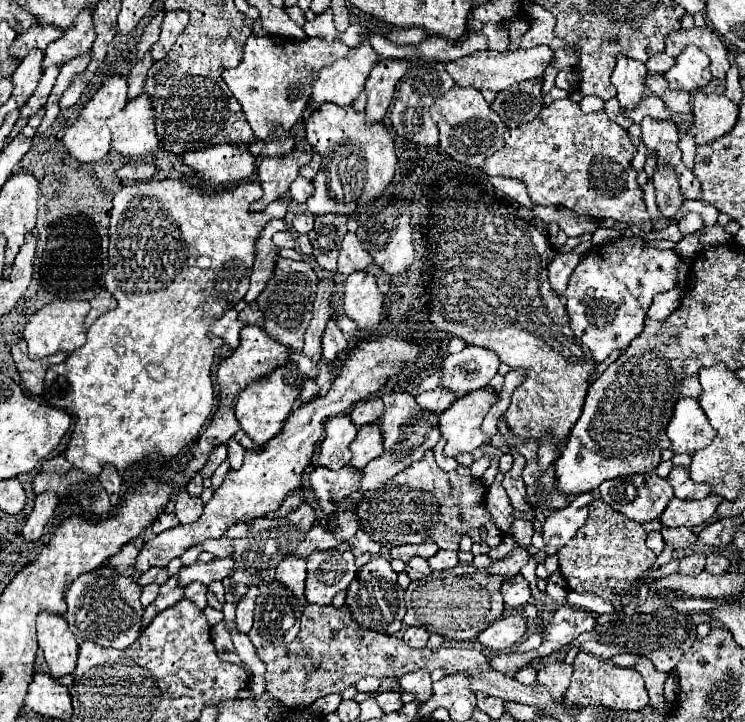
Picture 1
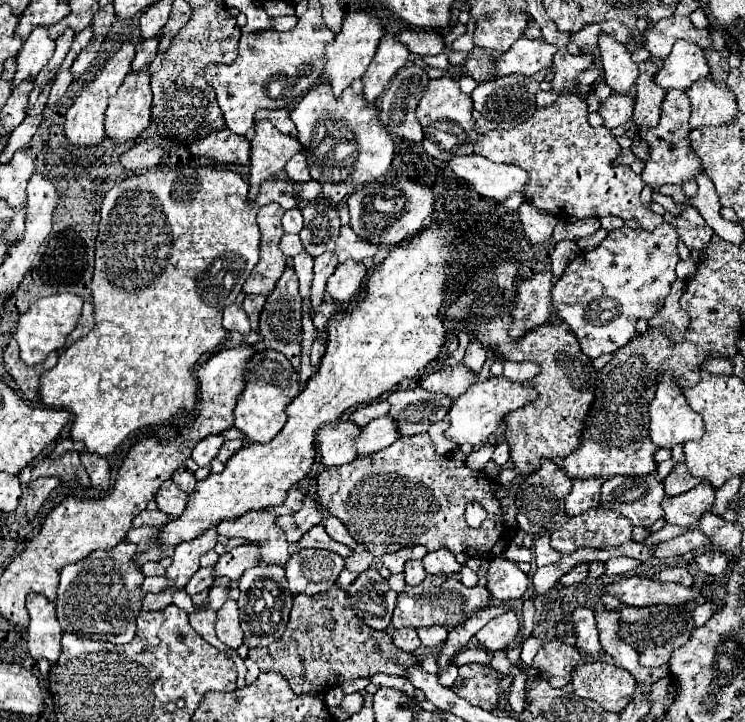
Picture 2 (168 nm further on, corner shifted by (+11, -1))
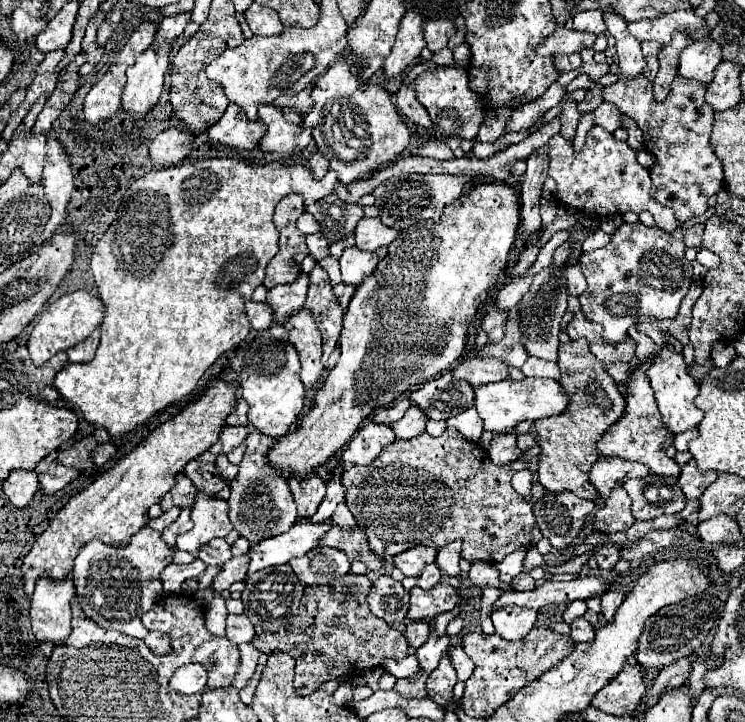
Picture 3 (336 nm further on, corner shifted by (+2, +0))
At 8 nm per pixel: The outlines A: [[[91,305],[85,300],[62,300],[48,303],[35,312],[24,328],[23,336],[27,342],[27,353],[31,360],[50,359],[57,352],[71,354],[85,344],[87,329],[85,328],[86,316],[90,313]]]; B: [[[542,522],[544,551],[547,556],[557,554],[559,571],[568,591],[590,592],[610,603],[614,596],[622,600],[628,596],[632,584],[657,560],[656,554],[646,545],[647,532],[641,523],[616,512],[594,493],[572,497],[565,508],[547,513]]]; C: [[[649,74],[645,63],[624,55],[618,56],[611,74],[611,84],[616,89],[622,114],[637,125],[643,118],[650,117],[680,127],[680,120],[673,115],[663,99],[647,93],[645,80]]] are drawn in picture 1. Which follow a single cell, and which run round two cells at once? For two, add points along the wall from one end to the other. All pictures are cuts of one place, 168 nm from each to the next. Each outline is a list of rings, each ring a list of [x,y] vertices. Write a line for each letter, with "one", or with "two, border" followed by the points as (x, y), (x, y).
A: one
B: two, border (596, 495), (588, 504), (585, 520), (557, 553)
C: two, border (646, 92), (634, 109), (622, 112)

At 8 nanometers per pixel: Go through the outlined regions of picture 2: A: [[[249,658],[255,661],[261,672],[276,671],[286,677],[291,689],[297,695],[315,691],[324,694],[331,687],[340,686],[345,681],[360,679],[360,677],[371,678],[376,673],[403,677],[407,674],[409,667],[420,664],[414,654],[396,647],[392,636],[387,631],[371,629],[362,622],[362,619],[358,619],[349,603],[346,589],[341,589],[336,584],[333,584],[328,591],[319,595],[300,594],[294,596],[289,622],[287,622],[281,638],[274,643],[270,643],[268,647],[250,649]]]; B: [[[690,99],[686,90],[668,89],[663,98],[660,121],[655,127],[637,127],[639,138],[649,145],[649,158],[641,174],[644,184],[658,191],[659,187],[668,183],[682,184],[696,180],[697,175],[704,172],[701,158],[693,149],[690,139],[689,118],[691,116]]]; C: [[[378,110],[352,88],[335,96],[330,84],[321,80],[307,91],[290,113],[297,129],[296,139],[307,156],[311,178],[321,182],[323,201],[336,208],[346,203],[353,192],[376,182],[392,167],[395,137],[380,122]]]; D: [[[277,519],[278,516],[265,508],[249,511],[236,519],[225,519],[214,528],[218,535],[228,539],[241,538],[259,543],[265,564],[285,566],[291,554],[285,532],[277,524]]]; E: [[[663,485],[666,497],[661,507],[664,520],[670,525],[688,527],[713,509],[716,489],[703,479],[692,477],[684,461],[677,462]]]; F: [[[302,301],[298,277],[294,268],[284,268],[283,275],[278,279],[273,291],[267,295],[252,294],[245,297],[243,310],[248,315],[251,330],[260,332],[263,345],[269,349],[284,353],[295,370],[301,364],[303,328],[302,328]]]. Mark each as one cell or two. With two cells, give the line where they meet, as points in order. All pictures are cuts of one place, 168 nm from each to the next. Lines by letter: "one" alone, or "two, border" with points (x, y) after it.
A: one
B: one
C: one
D: one
E: two, border (702, 482), (681, 494), (666, 496)
F: two, border (267, 295), (258, 318), (258, 331)

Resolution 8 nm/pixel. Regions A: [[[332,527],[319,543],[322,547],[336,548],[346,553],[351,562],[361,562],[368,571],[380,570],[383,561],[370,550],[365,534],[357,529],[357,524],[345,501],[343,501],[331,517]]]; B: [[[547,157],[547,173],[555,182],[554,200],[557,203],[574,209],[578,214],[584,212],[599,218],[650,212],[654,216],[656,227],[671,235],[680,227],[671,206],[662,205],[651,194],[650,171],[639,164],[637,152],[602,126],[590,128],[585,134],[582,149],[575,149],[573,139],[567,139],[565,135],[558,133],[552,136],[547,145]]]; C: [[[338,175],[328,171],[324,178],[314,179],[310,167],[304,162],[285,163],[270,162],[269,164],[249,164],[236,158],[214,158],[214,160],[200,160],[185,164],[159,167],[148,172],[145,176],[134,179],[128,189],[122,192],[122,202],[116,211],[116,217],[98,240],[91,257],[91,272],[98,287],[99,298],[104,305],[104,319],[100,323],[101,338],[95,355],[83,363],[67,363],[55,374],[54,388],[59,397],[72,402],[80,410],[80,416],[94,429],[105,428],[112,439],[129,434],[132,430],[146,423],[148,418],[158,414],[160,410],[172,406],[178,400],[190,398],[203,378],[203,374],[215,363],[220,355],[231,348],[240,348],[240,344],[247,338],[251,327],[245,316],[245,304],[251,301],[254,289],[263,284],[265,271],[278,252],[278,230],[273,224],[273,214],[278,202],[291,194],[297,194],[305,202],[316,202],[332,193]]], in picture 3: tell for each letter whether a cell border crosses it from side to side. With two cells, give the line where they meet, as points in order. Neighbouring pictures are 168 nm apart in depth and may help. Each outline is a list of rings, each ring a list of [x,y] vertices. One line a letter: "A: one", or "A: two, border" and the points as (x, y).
A: two, border (332, 524), (335, 523), (341, 529), (356, 529)
B: one
C: one

